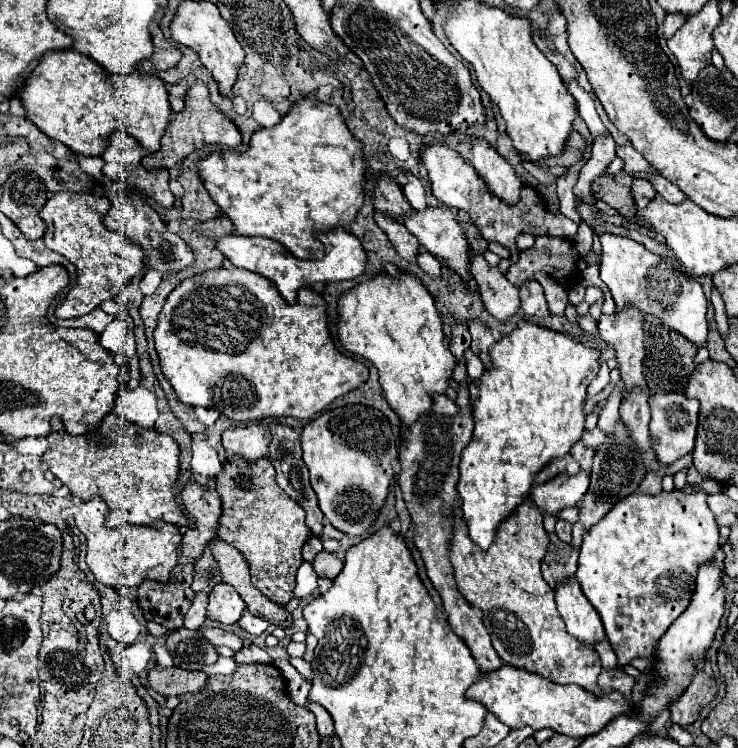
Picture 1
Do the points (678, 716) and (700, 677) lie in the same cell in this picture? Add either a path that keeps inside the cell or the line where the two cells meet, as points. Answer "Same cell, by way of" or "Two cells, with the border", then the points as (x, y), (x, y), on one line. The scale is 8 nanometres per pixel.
Same cell, by way of (675, 713), (679, 705)

